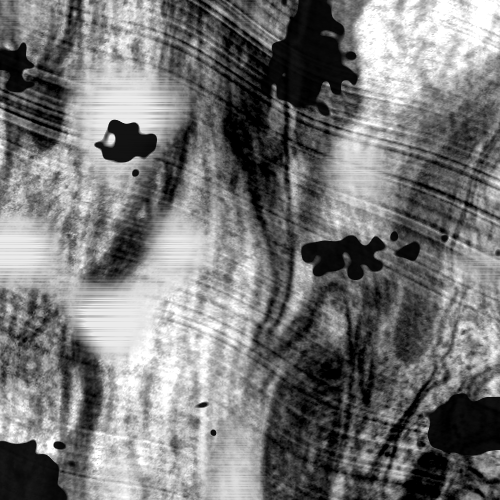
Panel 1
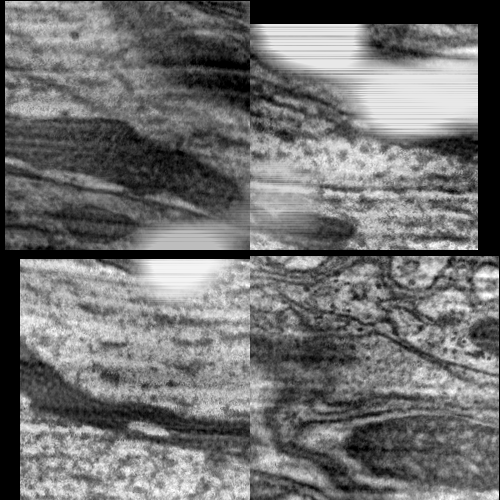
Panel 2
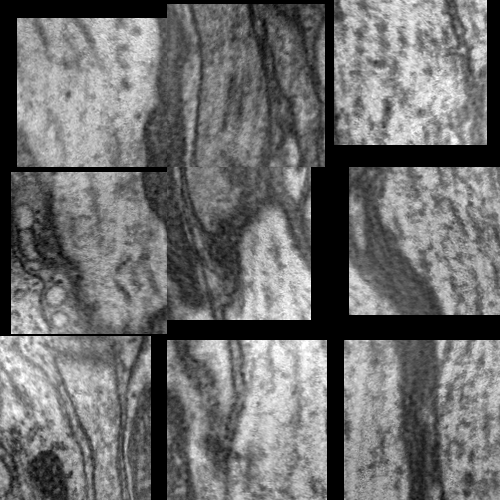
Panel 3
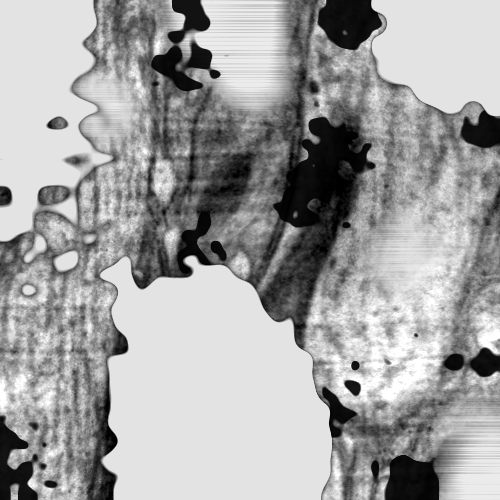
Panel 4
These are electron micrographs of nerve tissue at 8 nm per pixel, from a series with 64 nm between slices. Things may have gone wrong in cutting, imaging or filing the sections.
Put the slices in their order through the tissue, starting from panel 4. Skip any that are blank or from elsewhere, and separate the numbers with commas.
4, 3, 2, 1

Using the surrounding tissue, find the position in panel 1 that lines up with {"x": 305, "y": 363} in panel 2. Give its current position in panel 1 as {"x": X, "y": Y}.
{"x": 404, "y": 311}

